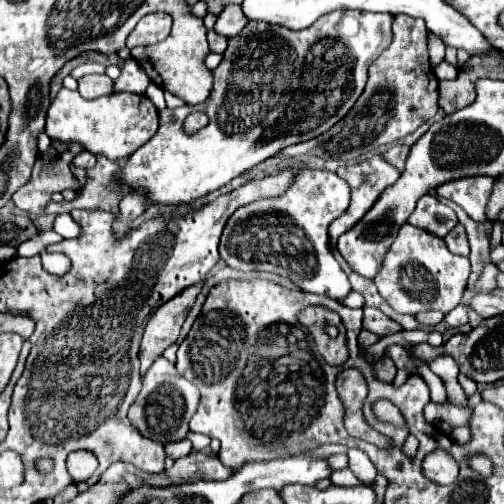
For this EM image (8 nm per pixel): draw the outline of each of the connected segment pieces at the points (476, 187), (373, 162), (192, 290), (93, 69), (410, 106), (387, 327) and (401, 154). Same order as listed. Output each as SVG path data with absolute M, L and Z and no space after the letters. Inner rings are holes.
M491 176L457 178L457 180L437 186L435 192L459 204L475 222L487 222L485 208L487 208L491 190L493 190L493 182L495 180Z
M379 154L359 164L341 166L337 174L351 188L351 204L339 218L331 222L329 226L331 244L335 244L343 232L351 230L351 226L355 226L369 212L379 194L387 186L395 184L395 180L399 178L399 172L391 164L387 164Z
M201 284L189 286L189 290L183 290L177 294L177 298L171 298L165 302L165 306L159 306L153 316L149 318L145 326L145 334L141 340L141 350L139 350L139 360L141 360L141 376L149 370L149 366L167 350L179 336L181 324L193 306L197 294L201 290Z
M88 61L86 63L83 63L77 66L77 68L75 68L73 72L71 72L71 76L73 76L75 79L78 80L79 78L81 78L81 76L86 75L86 74L93 74L93 73L104 74L105 70L106 70L105 65Z
M397 16L393 22L393 42L371 64L369 82L365 86L365 92L359 96L357 104L347 112L347 116L341 118L329 132L325 132L313 140L307 140L303 144L293 144L293 146L285 148L283 152L279 152L279 156L287 158L287 156L311 154L311 156L321 156L321 158L341 158L345 154L345 160L351 160L351 158L359 158L361 154L367 154L369 150L375 150L383 144L397 142L399 138L415 132L419 126L423 126L427 120L431 120L439 110L439 106L437 106L437 76L429 64L425 36L427 36L425 22L421 22L417 18Z
M365 308L363 312L365 312L365 316L363 316L363 328L369 330L369 332L373 332L379 338L383 338L387 334L395 334L395 332L401 330L401 326L397 322L393 322L391 318L387 318L377 308Z
M393 146L391 150L387 150L387 152L383 154L383 158L385 158L387 162L391 162L399 172L403 172L407 154L409 154L409 146ZM387 154L389 154L389 158L387 158Z

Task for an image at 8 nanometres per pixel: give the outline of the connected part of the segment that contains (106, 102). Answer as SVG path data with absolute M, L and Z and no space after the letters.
M61 88L47 112L45 132L51 140L63 144L81 144L91 154L103 154L109 160L123 160L137 146L149 142L157 132L157 108L147 96L115 92L95 100L85 100L79 92Z

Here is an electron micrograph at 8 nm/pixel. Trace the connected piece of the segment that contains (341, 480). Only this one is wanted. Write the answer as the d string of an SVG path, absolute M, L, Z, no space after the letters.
M349 468L337 470L337 472L331 476L331 482L333 482L333 484L339 484L339 486L357 486L357 484L361 484Z

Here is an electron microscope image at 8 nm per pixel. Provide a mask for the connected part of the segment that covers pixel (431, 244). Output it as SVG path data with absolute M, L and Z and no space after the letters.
M407 222L399 228L393 246L385 254L383 266L375 276L375 284L379 294L395 312L417 314L421 310L439 310L447 314L461 302L469 274L469 258L451 254L443 238Z

